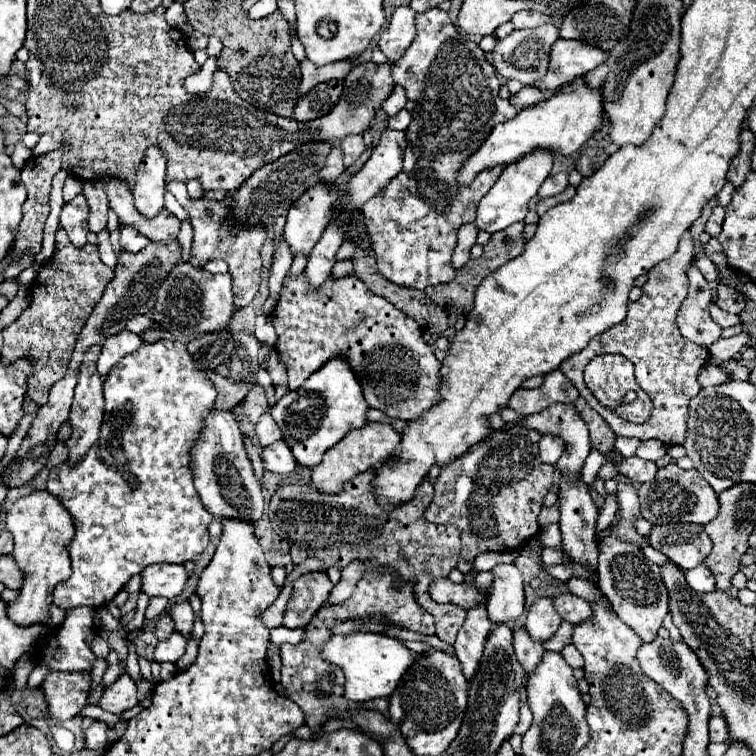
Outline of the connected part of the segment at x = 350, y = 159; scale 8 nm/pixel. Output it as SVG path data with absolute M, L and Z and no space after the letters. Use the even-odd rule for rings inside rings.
M350 134L350 136L346 136L346 138L342 138L342 142L338 146L344 152L344 166L346 168L352 166L358 160L358 156L366 150L366 144L362 140L362 134Z

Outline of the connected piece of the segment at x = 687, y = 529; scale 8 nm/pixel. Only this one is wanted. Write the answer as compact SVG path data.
M664 524L654 526L650 532L650 544L668 556L682 570L702 564L712 550L710 536L700 524Z

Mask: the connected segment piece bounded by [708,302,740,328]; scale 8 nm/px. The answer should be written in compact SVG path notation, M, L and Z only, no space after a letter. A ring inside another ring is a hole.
M714 302L708 306L708 310L710 310L710 316L712 316L712 320L714 320L714 322L716 322L720 328L730 328L730 326L736 326L736 324L740 324L740 316L720 310L720 308L718 308Z

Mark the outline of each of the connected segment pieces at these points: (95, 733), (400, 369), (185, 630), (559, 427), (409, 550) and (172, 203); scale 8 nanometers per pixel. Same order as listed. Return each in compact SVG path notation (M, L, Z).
M96 722L86 730L86 748L100 750L104 746L106 746L106 728L104 728L104 724Z
M298 276L294 280L286 280L280 292L280 300L272 312L272 322L278 334L276 350L282 356L282 360L288 366L288 384L290 390L296 390L302 386L302 382L316 372L326 360L332 356L346 356L360 378L366 402L370 408L378 408L392 418L402 418L406 422L418 420L422 412L430 410L432 406L438 406L440 402L440 362L434 356L434 350L422 340L420 326L400 312L394 304L390 304L386 298L376 296L368 290L364 282L360 282L356 276L346 276L340 280L328 278L326 284L318 292L310 292L308 282L304 276Z
M180 602L180 604L176 604L176 606L172 606L170 610L168 610L168 614L174 618L174 622L176 622L176 632L178 634L182 634L184 638L190 638L190 634L192 634L192 626L194 626L194 612L192 612L192 608L190 608L190 604L188 602Z
M556 402L556 406L548 406L538 414L522 416L516 424L506 422L500 430L508 430L512 426L538 430L542 434L558 434L566 444L564 454L556 462L558 470L568 476L580 474L580 468L590 452L590 434L586 430L586 422L582 422L582 416L574 410L574 406Z
M370 468L346 482L344 490L334 496L322 496L310 484L280 486L268 506L270 526L292 546L290 556L294 564L300 564L310 556L318 556L326 562L322 570L328 570L330 566L344 568L356 558L368 560L368 568L390 564L392 570L400 572L402 580L416 582L416 600L434 616L436 636L448 644L454 644L456 632L466 618L466 610L454 604L434 602L430 598L430 584L440 578L448 578L448 574L456 568L460 554L460 532L452 524L432 524L424 518L424 510L434 494L428 476L420 482L414 498L410 502L402 502L402 506L394 510L384 510L378 506L378 496L372 486L374 476L376 468Z
M166 192L164 194L164 198L166 198L166 210L170 210L174 216L178 216L180 220L188 220L188 214L186 214L186 210L178 204L178 200L170 194L170 192Z

